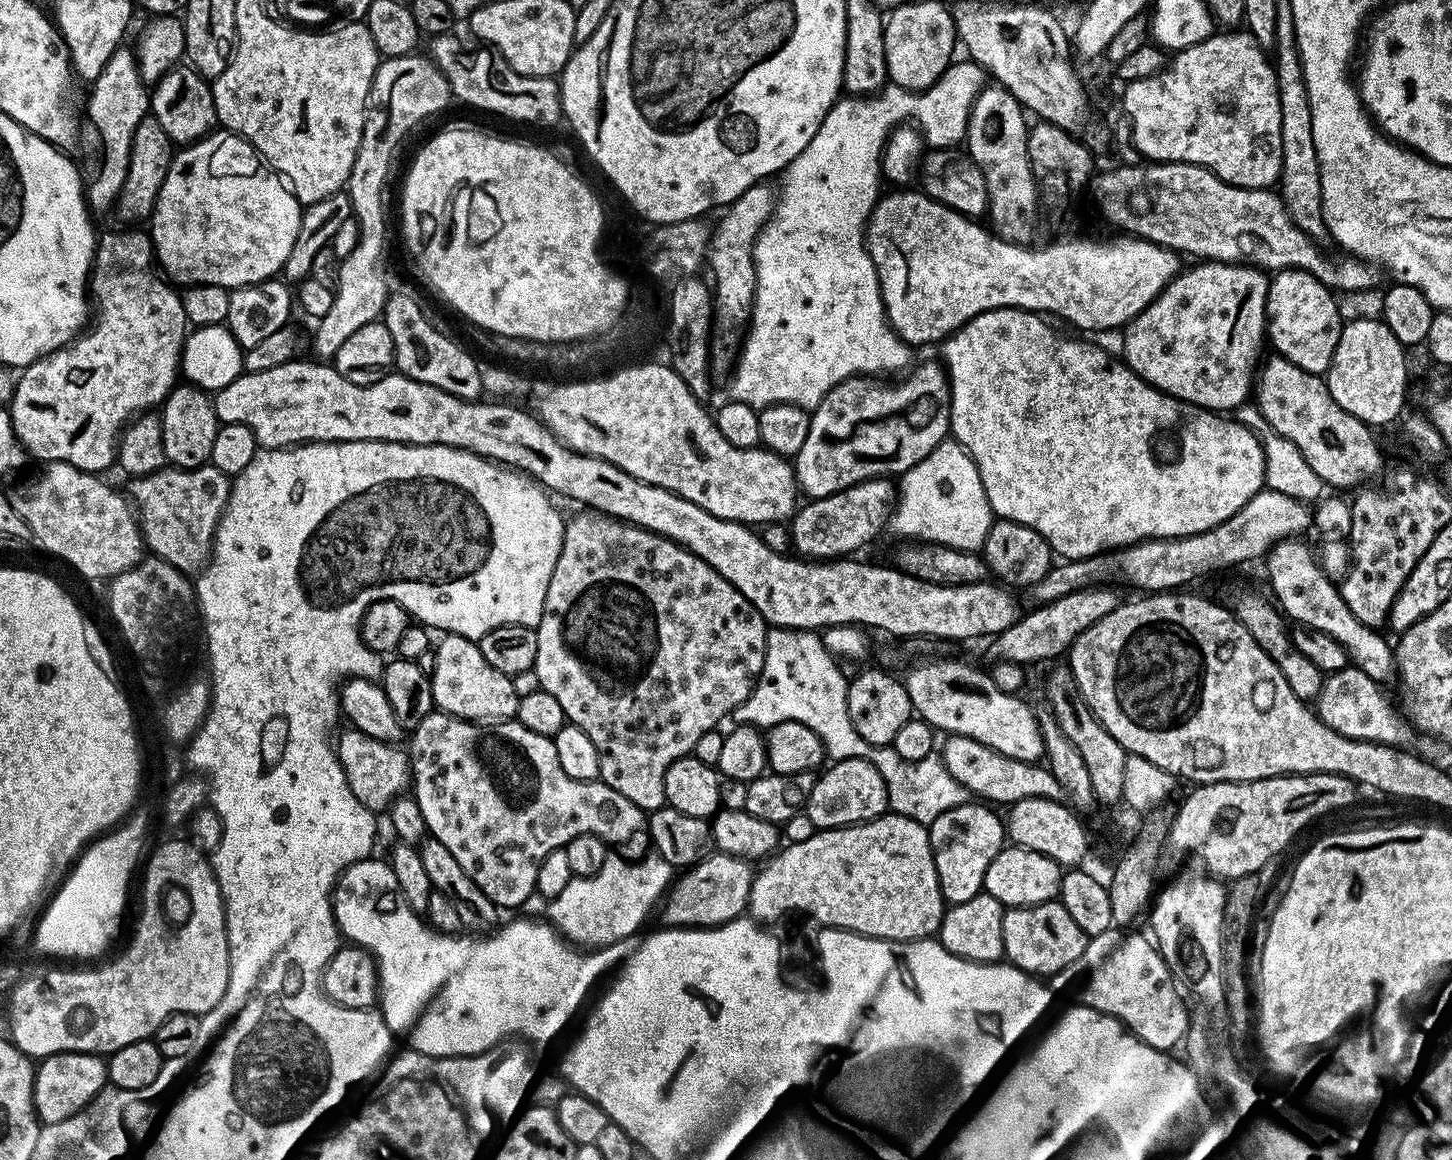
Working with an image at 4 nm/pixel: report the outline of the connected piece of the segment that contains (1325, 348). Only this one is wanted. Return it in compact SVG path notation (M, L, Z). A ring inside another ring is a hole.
M1280 268L1269 279L1266 298L1266 336L1279 355L1307 372L1327 373L1338 346L1342 319L1333 289L1301 268Z

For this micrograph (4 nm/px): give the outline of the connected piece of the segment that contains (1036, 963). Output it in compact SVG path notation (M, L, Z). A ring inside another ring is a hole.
M1047 900L1044 904L1026 908L1008 908L1004 914L1004 956L1016 967L1037 978L1051 978L1058 970L1070 966L1070 962L1074 962L1074 958L1079 958L1082 950L1086 950L1089 939L1082 926L1070 918L1066 906L1056 900Z

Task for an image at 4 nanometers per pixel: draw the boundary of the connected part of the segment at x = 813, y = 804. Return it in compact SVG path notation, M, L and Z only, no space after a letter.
M838 760L829 763L817 775L816 785L808 799L806 817L813 824L813 829L823 830L864 824L868 820L876 820L888 811L886 782L882 774L878 774L878 770L874 770L874 766L870 766L870 762L865 760Z

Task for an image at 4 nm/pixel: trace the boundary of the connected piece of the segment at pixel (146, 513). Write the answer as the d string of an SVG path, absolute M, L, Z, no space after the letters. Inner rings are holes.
M209 462L201 468L165 466L154 474L135 477L135 509L143 543L153 557L170 562L180 572L196 574L207 565L220 515L228 505L230 476Z

